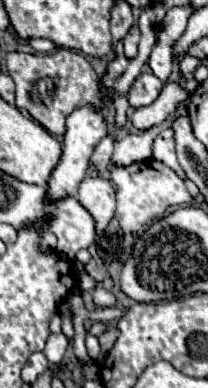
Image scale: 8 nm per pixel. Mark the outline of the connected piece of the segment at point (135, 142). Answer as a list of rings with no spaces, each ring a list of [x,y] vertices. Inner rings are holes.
[[[182,101],[182,105],[178,105],[178,109],[174,109],[174,113],[170,113],[170,117],[166,121],[162,121],[162,125],[154,125],[154,129],[148,129],[148,131],[136,133],[136,135],[130,133],[130,135],[114,141],[112,163],[124,167],[124,165],[132,165],[132,163],[150,159],[154,137],[158,137],[158,133],[162,133],[162,129],[170,127],[170,123],[180,115],[186,115],[186,101]]]

